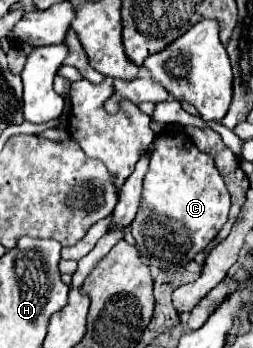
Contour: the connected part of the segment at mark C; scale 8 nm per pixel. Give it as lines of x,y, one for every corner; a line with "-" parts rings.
172,131
162,133
154,143
150,167
144,177
142,205
138,209
136,219
132,221
132,235
136,239
142,257
152,267
162,271
184,269
218,235
218,231
228,219
228,209
230,209
230,195
224,185
224,179
216,171
214,159
208,153
198,151
198,147
190,143
186,133
172,133

